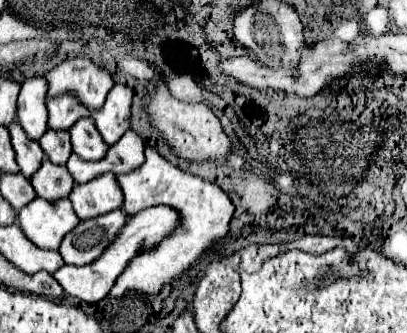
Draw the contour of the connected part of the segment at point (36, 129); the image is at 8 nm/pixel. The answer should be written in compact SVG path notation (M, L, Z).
M40 76L26 80L18 96L16 118L22 130L32 140L40 140L42 134L48 130L48 124L46 124L48 112L46 112L44 96L46 96L46 82Z

